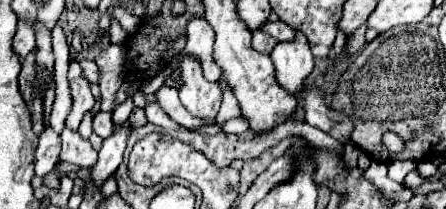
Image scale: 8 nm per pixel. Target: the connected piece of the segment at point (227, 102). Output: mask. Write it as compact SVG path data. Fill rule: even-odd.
M219 80L217 84L219 84L221 90L223 90L223 104L221 104L221 110L219 110L217 118L215 118L215 122L217 122L219 126L223 126L223 122L241 116L241 108L239 108L239 104L237 104L237 98L233 96L233 90L229 90L229 86L225 84L225 80Z

